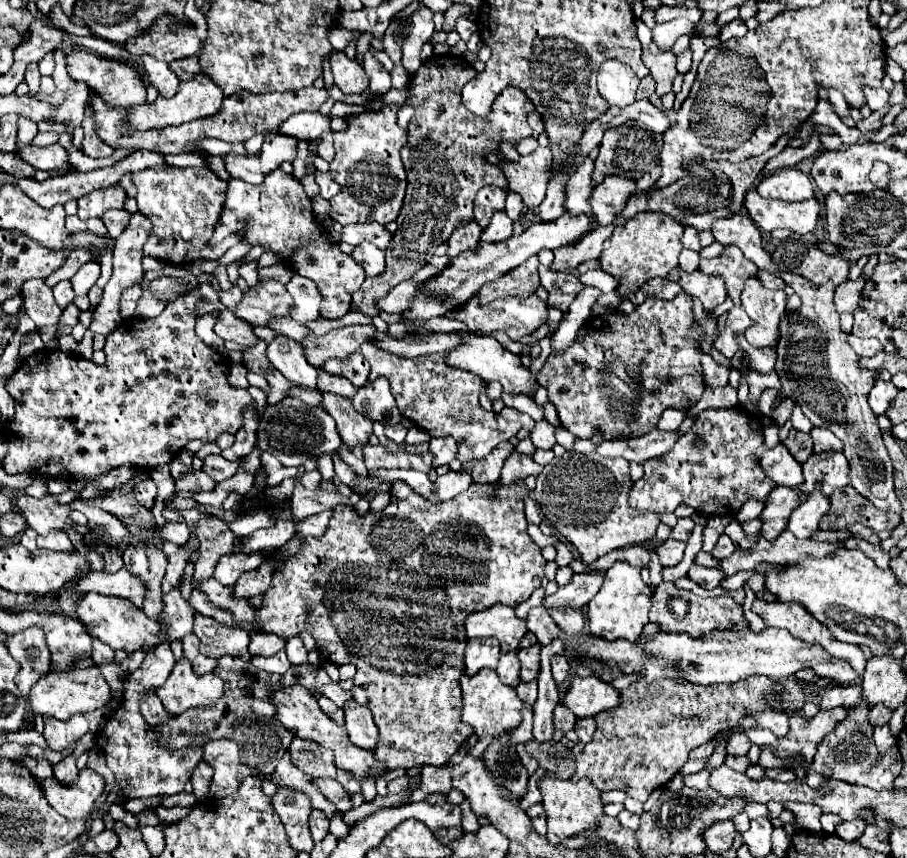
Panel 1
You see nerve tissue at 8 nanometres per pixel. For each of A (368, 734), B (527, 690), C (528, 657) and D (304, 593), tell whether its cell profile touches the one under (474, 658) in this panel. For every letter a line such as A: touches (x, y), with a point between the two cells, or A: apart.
A: apart
B: apart
C: apart
D: touches (463, 656)

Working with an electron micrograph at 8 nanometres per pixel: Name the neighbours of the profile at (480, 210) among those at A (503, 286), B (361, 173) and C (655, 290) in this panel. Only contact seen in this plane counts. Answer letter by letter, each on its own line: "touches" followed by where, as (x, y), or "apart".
A: apart
B: apart
C: apart

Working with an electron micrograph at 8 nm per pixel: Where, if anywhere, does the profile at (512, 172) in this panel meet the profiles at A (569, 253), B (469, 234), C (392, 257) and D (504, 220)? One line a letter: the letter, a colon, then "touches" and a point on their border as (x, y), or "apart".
A: apart
B: apart
C: touches (499, 166)
D: apart

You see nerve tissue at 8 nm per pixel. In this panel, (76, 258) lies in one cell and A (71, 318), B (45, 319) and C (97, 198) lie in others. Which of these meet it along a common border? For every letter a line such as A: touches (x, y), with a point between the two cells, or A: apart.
A: apart
B: touches (47, 284)
C: apart

